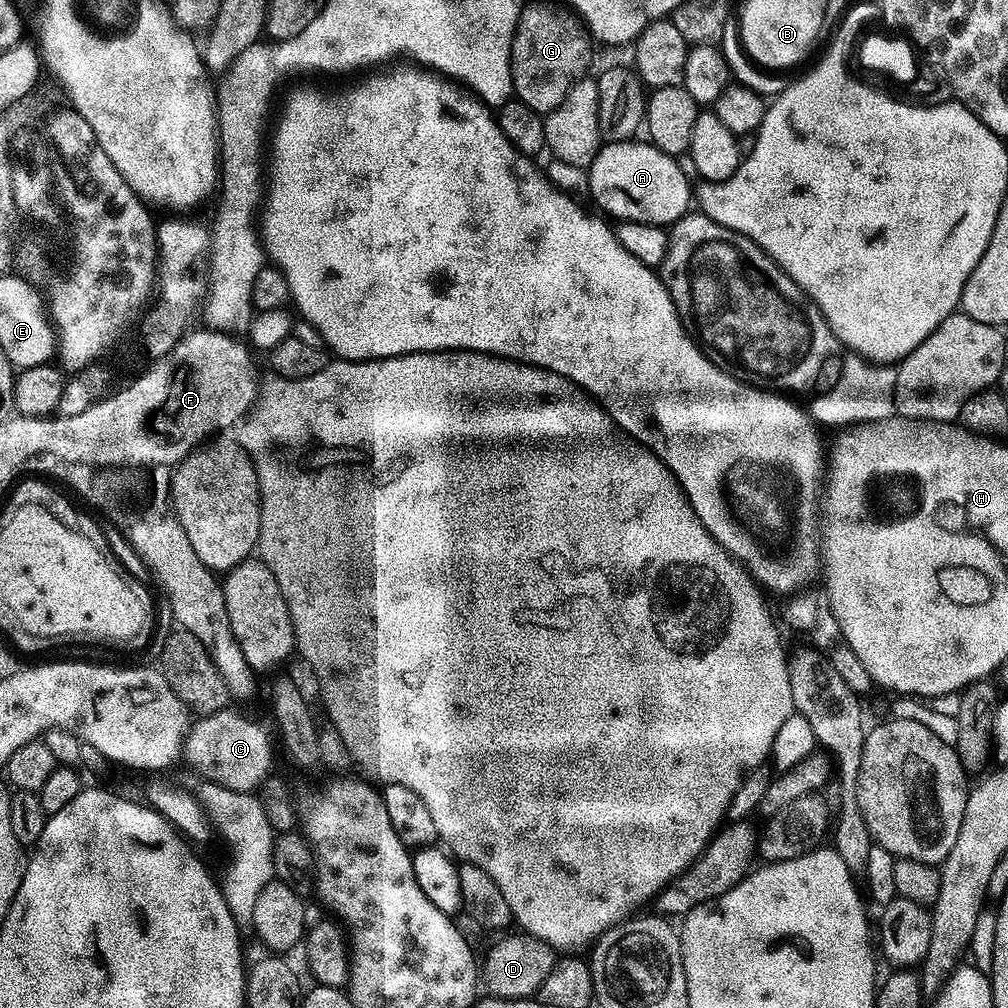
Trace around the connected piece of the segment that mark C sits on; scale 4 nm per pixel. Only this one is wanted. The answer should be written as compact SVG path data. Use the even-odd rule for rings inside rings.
M229 706L209 716L200 716L191 725L185 745L186 760L189 760L204 780L226 786L226 790L255 793L269 776L272 768L272 736L256 720L235 712Z

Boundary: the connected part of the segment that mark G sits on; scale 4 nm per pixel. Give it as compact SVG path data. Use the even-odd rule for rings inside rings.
M544 6L525 7L511 44L513 95L524 105L548 115L565 100L566 94L581 79L590 60L589 37L573 17L558 16Z

